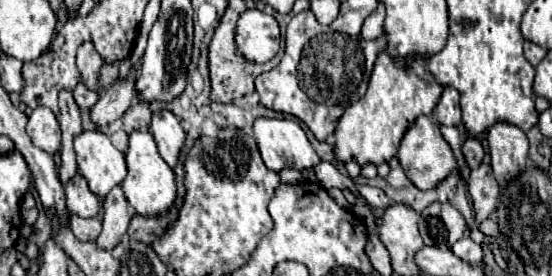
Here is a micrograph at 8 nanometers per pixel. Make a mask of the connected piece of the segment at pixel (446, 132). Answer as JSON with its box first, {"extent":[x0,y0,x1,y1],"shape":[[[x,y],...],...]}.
{"extent":[441,126,467,172],"shape":[[[441,126],[441,132],[443,132],[443,138],[447,140],[447,144],[453,148],[453,154],[455,154],[455,158],[457,158],[459,170],[463,172],[463,170],[467,168],[467,164],[465,164],[465,158],[463,158],[463,154],[461,154],[461,138],[459,138],[459,130],[457,130],[455,126],[453,126],[453,128]]]}

